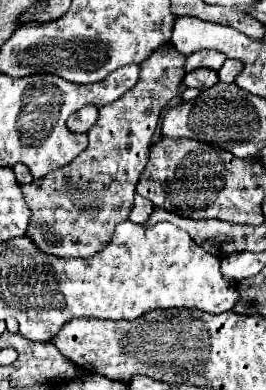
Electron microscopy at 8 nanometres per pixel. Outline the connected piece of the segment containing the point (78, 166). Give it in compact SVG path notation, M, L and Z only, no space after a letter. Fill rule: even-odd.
M165 44L163 48L157 48L141 64L139 82L131 90L127 90L119 100L111 102L109 106L99 108L99 118L95 126L87 132L89 146L85 148L85 152L81 152L71 164L39 180L33 180L31 184L21 184L21 192L31 210L27 236L33 240L33 244L41 252L57 256L57 258L69 258L69 256L91 258L109 246L115 226L119 222L125 222L133 210L131 206L133 206L135 186L149 160L149 146L151 146L151 138L157 128L161 110L181 92L183 76L185 76L185 56L177 52L173 44Z

